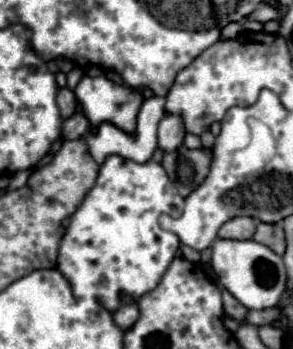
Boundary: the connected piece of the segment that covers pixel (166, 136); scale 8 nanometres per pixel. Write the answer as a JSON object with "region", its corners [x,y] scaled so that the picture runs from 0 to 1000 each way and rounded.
{"region":[[[563,330],[556,347],[543,352],[543,427],[563,438],[597,433],[631,393],[631,364],[611,335],[597,330]]]}

